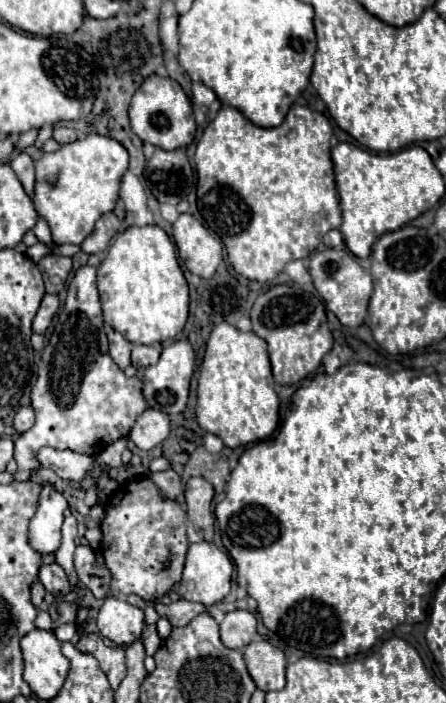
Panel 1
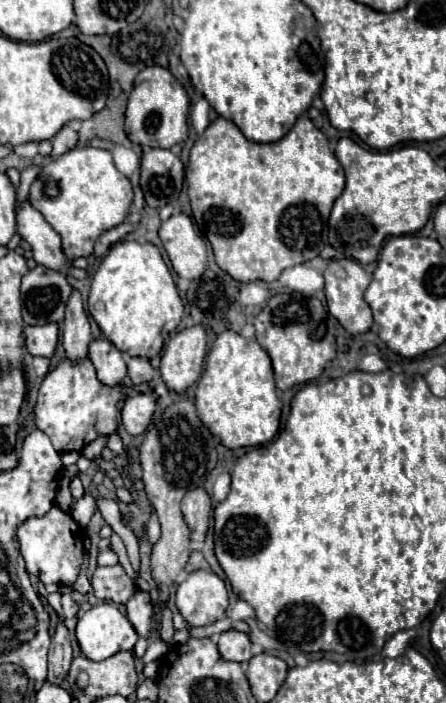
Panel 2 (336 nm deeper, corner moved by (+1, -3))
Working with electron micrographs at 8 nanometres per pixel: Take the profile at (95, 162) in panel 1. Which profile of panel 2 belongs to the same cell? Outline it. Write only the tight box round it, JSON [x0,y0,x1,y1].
[30,147,132,263]

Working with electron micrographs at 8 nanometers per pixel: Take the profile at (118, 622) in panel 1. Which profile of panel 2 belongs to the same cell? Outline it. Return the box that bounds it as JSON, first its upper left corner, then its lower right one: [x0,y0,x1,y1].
[76,603,138,661]

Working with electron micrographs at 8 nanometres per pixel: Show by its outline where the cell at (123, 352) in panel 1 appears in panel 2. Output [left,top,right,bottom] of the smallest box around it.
[88,339,126,387]

